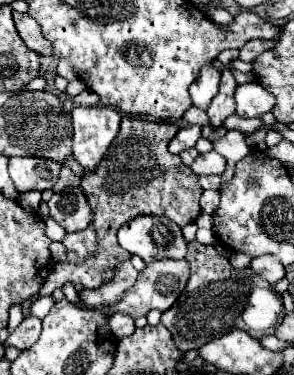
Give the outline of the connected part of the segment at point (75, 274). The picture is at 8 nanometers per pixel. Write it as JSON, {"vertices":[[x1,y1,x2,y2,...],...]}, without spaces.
{"vertices":[[122,117,120,133,114,139,112,147,108,149,106,157,102,159,100,167,94,173,84,175,82,185,80,185,94,213,92,227,96,227,100,251,92,259,78,263,78,265,56,263,50,269,50,275,36,297,50,296,54,289,62,287,64,283,100,287,102,275,106,271,116,273,116,267,130,259,130,253,120,249,116,241,116,233,124,223,132,221,138,215,168,217,178,227,184,227,196,221,196,217,202,211,200,209,202,187,192,175,192,169,182,163,180,155,172,155,168,151,168,143,178,133,178,129,180,127,176,123,154,123,154,121,144,121,144,119]]}

